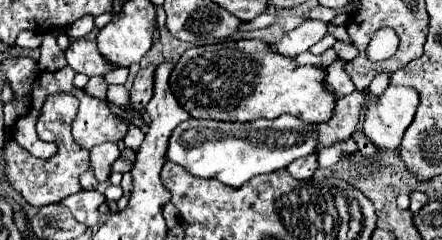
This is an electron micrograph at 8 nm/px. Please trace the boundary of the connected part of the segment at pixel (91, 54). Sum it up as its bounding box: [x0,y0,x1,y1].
[65,38,111,76]

